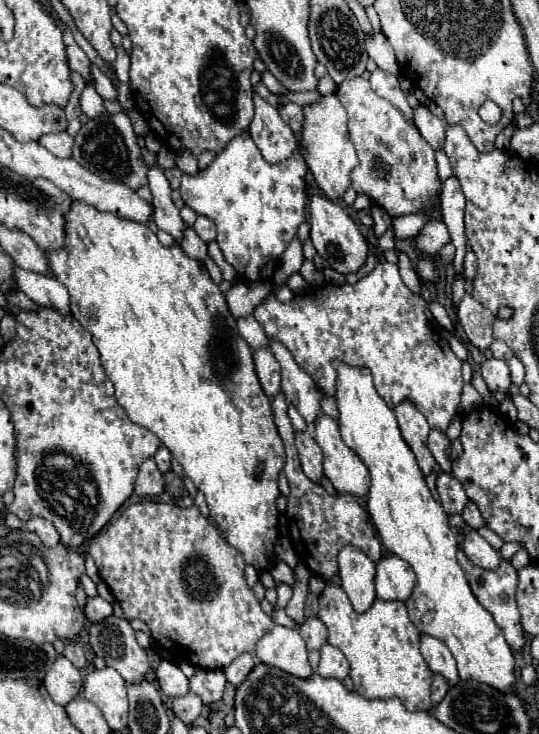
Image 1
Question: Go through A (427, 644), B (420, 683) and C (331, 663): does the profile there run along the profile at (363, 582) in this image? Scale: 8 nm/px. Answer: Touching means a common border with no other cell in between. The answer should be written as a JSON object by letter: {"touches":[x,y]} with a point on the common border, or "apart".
{"A":"apart","B":{"touches":[350,601]},"C":"apart"}

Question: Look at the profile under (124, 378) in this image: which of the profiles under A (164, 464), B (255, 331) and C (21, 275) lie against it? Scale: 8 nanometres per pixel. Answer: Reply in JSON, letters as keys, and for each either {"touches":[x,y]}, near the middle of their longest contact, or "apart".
{"A":{"touches":[168,450]},"B":{"touches":[242,336]},"C":{"touches":[64,288]}}

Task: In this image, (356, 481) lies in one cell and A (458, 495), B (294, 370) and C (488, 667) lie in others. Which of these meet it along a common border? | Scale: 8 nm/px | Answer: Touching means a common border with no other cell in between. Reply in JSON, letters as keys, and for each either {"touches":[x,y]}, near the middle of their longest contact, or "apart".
{"A":"apart","B":{"touches":[316,419]},"C":{"touches":[357,455]}}

